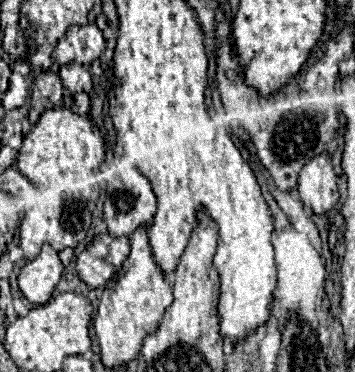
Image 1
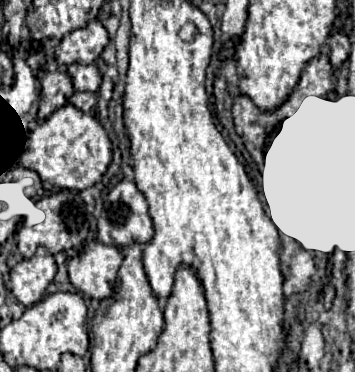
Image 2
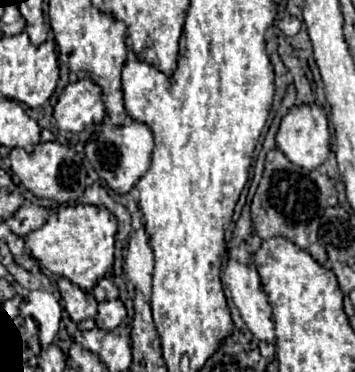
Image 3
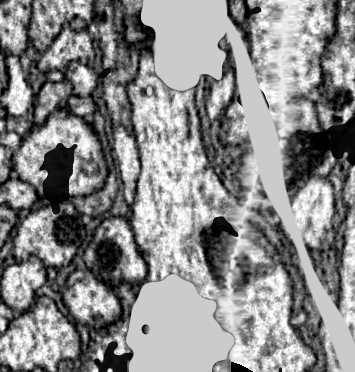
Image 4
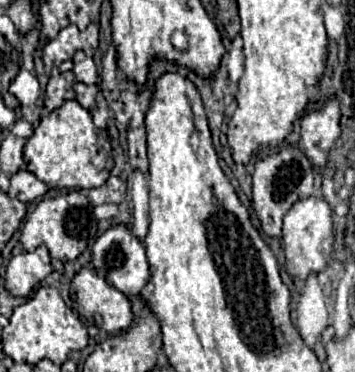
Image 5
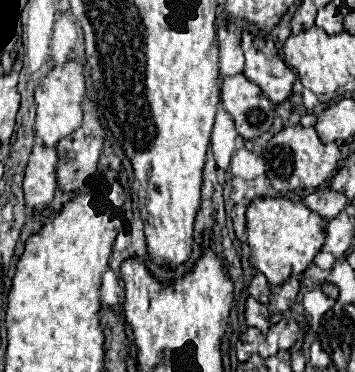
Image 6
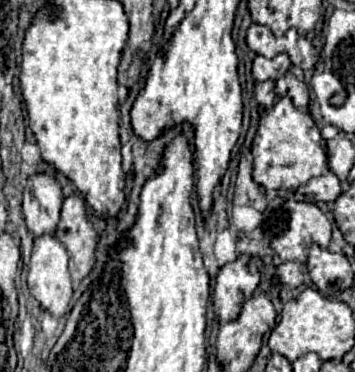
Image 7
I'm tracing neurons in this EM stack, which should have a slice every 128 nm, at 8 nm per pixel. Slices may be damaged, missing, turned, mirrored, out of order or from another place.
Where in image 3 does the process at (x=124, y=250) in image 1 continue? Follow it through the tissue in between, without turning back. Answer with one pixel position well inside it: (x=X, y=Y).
(x=81, y=105)

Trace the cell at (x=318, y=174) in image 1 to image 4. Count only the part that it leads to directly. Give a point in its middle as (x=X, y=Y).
(x=312, y=209)

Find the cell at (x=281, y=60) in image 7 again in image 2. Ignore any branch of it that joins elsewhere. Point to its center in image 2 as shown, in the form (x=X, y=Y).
(x=86, y=77)

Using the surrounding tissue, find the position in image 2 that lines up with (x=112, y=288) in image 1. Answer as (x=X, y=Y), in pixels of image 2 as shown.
(x=108, y=290)

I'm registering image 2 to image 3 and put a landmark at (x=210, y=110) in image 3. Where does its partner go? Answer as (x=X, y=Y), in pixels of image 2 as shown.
(x=225, y=254)

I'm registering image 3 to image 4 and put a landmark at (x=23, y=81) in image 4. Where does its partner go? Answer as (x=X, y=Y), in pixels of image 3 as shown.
(x=55, y=326)

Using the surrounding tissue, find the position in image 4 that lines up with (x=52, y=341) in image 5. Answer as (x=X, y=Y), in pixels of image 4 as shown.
(x=47, y=349)

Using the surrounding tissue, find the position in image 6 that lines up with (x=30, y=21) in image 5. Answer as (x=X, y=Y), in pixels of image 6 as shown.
(x=304, y=368)

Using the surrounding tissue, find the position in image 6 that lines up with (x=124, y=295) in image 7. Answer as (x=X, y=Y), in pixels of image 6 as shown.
(x=139, y=71)

